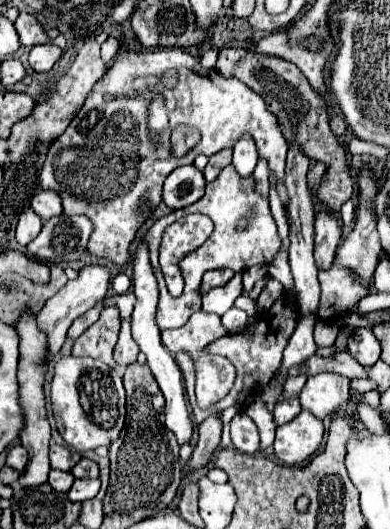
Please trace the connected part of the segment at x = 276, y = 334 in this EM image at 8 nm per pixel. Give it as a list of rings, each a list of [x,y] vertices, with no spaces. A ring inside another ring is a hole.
[[[285,295],[285,297],[281,297],[265,315],[259,317],[259,321],[257,321],[257,323],[259,323],[259,329],[255,329],[255,335],[249,335],[249,337],[245,337],[245,335],[241,335],[241,333],[239,333],[239,335],[225,335],[225,337],[213,341],[213,343],[207,347],[209,353],[219,353],[219,355],[227,357],[229,361],[233,361],[233,365],[235,365],[235,369],[237,369],[235,385],[231,387],[231,391],[227,393],[227,397],[223,398],[211,409],[202,410],[197,407],[197,403],[195,403],[195,367],[193,367],[193,361],[191,361],[191,357],[189,357],[187,353],[177,353],[177,365],[179,365],[179,369],[181,369],[183,383],[185,383],[185,391],[187,391],[187,399],[189,399],[189,403],[191,403],[191,409],[193,409],[193,415],[195,415],[195,419],[197,419],[197,423],[201,423],[203,419],[207,419],[212,413],[220,413],[223,409],[231,407],[231,405],[237,401],[237,393],[239,393],[243,387],[247,387],[247,389],[257,389],[257,387],[265,385],[265,383],[273,377],[273,373],[275,373],[275,371],[279,369],[279,365],[281,365],[283,349],[285,349],[285,345],[287,345],[287,341],[289,341],[289,337],[291,337],[291,333],[293,333],[293,329],[295,329],[295,325],[297,325],[297,319],[299,319],[297,313],[293,313],[293,311],[295,311],[293,301],[291,301],[289,295]]]

